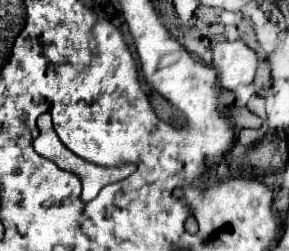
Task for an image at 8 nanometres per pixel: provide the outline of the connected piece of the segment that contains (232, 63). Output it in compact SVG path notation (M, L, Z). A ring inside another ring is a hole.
M220 41L212 47L212 67L218 73L222 89L234 91L238 85L250 85L258 69L256 53L244 41Z

